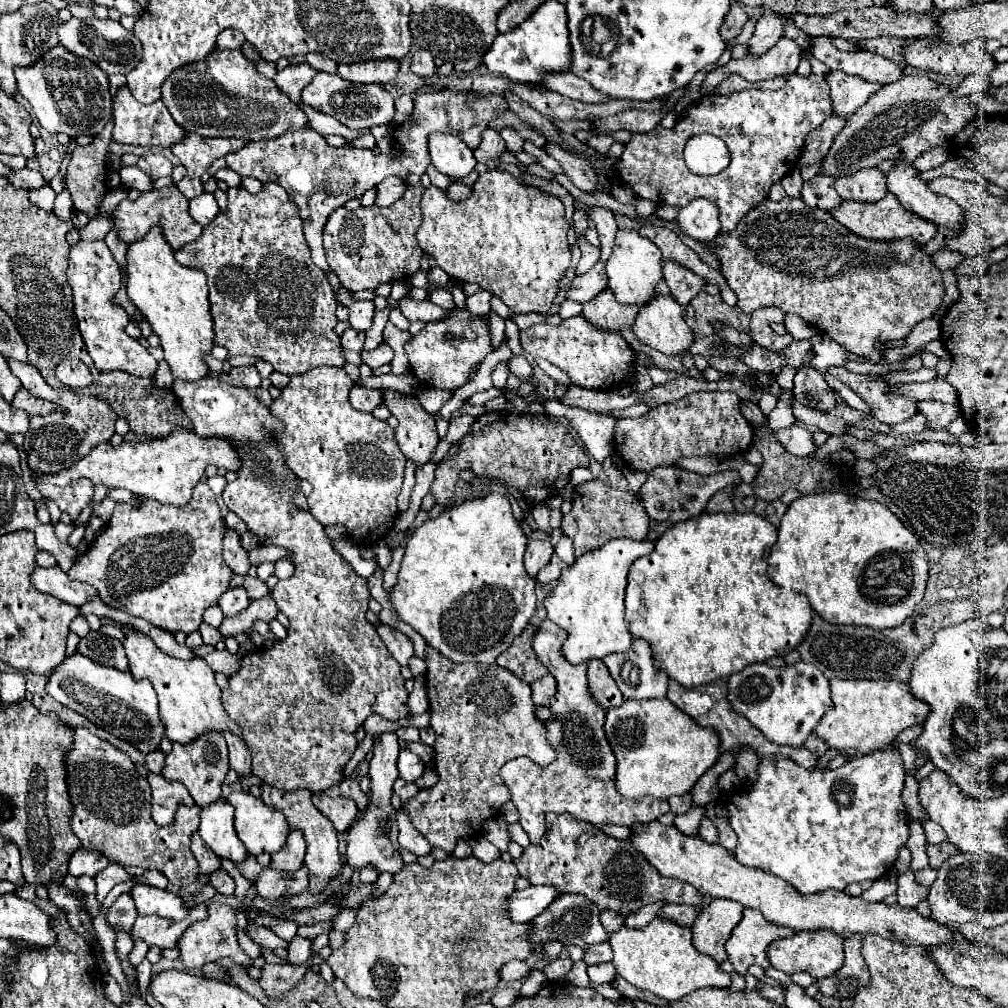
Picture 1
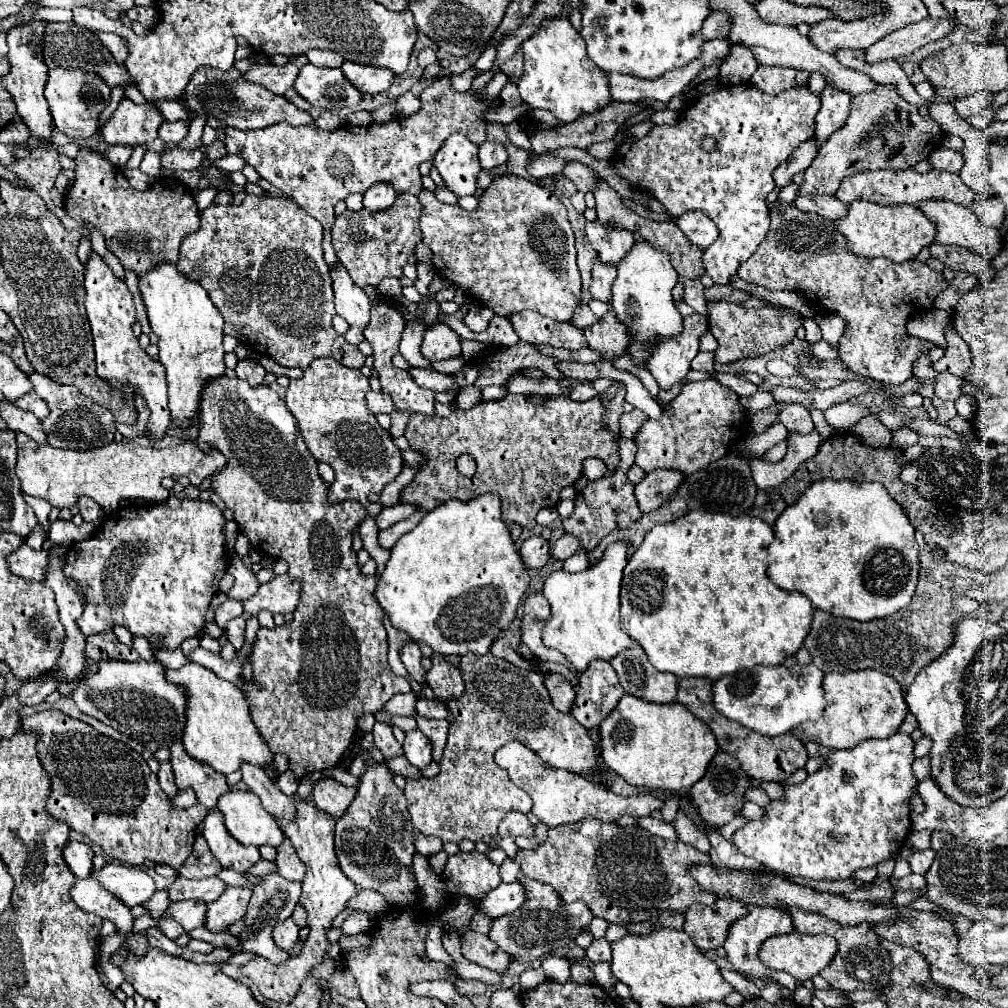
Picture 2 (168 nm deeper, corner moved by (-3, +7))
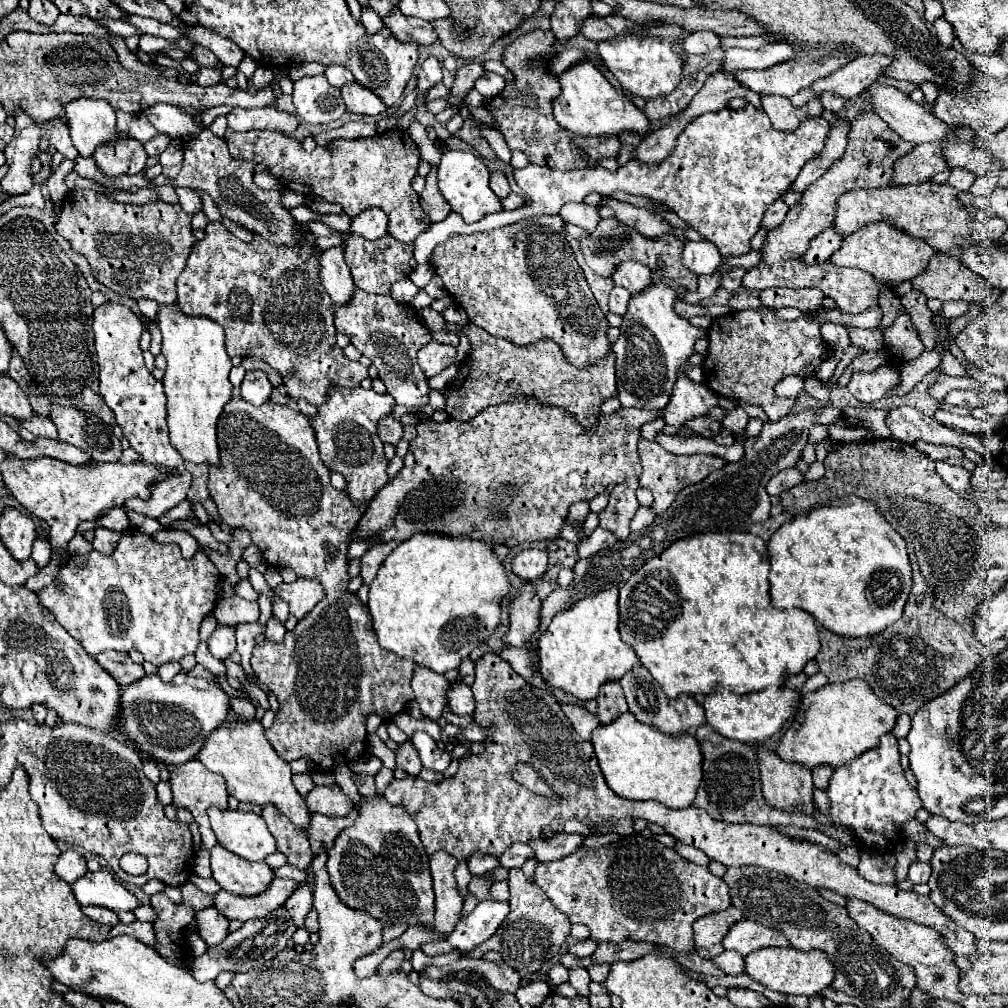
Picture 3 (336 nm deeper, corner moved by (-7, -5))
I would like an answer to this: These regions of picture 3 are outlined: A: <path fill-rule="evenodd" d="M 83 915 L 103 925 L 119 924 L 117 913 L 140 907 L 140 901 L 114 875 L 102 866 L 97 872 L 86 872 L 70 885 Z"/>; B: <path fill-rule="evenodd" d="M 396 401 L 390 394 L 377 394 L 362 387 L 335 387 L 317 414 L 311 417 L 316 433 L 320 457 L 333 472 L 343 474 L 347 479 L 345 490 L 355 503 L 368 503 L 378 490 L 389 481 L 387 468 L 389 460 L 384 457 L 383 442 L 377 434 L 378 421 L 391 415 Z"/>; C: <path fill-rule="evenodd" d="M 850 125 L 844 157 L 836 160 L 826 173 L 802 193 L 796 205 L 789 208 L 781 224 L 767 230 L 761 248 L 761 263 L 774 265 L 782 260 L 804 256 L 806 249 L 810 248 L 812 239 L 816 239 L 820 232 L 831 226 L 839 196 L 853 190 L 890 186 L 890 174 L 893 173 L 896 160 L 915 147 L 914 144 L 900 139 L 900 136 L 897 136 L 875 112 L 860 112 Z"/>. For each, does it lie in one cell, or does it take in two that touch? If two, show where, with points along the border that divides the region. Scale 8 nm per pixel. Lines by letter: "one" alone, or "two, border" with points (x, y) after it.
A: two, border (80, 907), (92, 904), (94, 906), (107, 907), (116, 913)
B: one
C: one

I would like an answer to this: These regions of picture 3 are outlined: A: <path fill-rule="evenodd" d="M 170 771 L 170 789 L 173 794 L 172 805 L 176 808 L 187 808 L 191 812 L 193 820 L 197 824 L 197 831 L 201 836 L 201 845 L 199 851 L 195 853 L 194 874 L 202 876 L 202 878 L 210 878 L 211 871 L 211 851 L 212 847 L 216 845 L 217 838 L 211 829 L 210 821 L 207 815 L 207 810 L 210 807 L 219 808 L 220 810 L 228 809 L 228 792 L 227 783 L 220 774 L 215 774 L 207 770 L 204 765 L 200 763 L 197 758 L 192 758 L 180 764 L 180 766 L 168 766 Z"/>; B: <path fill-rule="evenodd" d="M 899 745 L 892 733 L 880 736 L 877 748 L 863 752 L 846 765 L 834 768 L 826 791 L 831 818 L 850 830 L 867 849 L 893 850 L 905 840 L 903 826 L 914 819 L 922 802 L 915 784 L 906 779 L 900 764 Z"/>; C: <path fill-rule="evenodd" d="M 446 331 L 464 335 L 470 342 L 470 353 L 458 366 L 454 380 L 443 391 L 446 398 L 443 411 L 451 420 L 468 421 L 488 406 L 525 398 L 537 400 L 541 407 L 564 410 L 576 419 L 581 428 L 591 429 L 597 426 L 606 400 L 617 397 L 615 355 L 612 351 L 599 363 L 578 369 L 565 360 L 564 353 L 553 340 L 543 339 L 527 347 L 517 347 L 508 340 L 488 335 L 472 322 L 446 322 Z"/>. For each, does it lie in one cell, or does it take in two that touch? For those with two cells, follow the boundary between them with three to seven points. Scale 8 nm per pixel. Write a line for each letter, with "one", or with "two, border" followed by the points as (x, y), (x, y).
A: one
B: one
C: one

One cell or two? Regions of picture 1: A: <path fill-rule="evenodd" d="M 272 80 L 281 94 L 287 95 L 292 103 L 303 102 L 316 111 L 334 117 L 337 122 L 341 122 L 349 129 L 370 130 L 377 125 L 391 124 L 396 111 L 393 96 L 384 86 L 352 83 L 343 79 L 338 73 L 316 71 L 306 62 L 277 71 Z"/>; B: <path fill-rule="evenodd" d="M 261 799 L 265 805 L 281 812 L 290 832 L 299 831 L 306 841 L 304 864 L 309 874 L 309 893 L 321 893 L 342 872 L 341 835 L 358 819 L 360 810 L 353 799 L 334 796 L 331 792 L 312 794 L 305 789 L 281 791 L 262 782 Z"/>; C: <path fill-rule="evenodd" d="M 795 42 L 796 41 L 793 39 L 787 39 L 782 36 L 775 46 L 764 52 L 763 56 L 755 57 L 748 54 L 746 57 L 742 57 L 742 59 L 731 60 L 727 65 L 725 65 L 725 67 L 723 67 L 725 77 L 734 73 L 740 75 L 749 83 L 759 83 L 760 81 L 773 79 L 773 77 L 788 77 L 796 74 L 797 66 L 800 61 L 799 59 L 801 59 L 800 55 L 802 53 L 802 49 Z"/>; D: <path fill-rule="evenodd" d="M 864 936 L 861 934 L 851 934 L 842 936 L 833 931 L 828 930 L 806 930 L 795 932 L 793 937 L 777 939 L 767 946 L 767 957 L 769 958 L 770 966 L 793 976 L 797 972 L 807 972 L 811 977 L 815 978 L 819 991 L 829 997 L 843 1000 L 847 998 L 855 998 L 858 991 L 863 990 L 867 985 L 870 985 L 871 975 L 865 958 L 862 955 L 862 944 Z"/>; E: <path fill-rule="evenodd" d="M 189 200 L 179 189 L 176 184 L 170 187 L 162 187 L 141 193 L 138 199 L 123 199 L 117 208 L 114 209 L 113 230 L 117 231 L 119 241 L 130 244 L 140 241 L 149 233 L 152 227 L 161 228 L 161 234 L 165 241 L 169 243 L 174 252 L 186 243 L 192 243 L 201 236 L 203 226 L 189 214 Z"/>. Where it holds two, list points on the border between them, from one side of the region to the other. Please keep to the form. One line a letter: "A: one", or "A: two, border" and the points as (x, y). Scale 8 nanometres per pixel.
A: two, border (320, 72), (300, 91), (300, 101)
B: two, border (312, 794), (312, 804), (340, 835)
C: one
D: two, border (844, 936), (843, 964), (835, 972), (817, 980)
E: one

